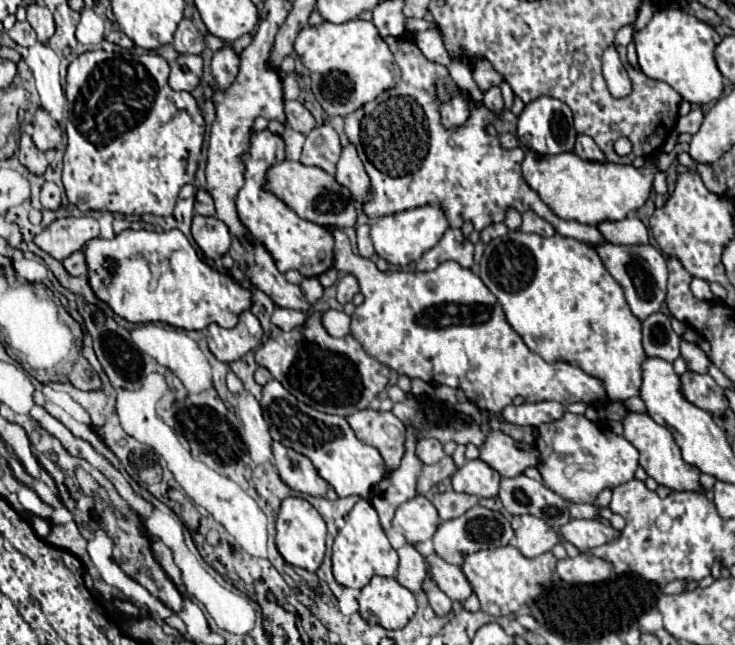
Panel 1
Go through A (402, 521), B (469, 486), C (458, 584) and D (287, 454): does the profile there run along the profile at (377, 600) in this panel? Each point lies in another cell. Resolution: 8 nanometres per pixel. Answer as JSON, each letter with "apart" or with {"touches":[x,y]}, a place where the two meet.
{"A":"apart","B":"apart","C":"apart","D":"apart"}

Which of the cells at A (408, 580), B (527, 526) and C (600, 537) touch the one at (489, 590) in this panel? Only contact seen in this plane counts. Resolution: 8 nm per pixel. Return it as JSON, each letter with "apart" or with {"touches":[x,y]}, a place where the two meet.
{"A":"apart","B":{"touches":[525,555]},"C":"apart"}

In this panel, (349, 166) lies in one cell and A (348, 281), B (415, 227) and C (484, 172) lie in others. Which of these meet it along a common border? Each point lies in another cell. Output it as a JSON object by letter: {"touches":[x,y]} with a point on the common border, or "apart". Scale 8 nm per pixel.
{"A":"apart","B":"apart","C":{"touches":[365,170]}}

